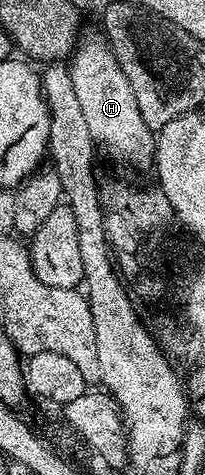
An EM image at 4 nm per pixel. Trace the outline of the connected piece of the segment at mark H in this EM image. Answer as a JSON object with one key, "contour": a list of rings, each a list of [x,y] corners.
{"contour":[[[83,37],[68,59],[72,86],[80,100],[85,123],[95,143],[101,149],[102,146],[106,149],[108,157],[118,162],[127,162],[130,166],[149,167],[154,160],[155,131],[144,124],[140,108],[136,105],[136,96],[132,92],[132,84],[128,84],[128,76],[124,76],[124,68],[120,68],[116,56],[110,51],[109,42],[105,37],[97,37]]]}

